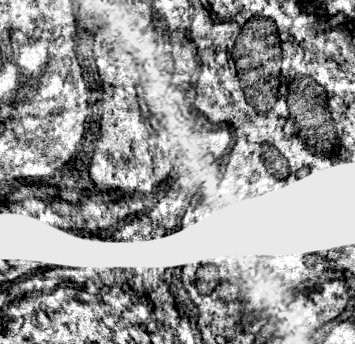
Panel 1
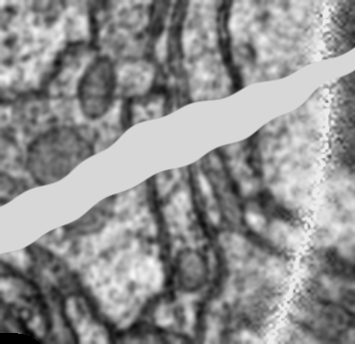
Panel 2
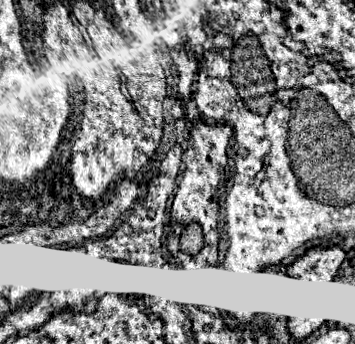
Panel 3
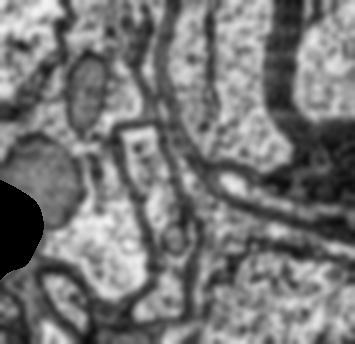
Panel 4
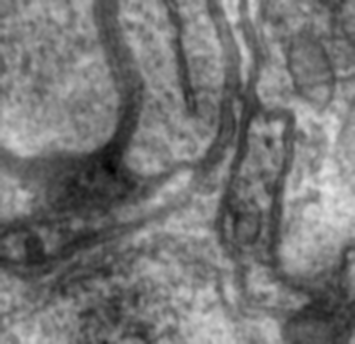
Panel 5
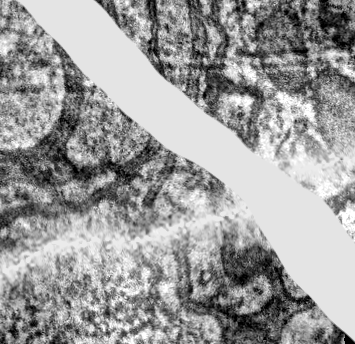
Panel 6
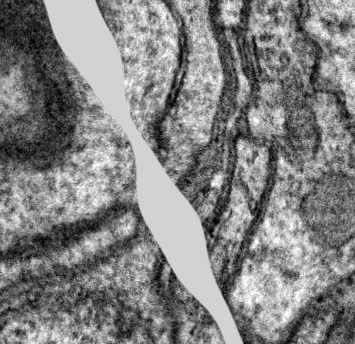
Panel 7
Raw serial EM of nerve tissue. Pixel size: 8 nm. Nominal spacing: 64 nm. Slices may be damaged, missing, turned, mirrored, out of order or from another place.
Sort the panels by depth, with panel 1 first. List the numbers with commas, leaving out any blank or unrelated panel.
1, 6, 3, 5, 4, 7, 2

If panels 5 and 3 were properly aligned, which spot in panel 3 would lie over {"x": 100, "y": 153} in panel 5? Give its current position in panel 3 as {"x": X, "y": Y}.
{"x": 42, "y": 170}

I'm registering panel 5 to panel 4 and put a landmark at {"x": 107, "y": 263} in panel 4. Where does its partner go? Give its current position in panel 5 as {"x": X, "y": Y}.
{"x": 315, "y": 250}

